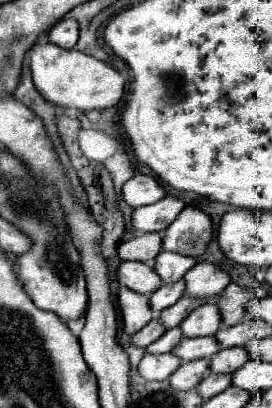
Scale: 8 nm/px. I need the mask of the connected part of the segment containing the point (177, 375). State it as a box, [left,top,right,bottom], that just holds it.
[169,358,209,390]

